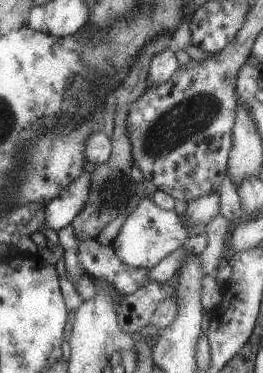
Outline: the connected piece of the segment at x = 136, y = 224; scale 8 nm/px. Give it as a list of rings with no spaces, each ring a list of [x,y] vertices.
[[[145,198],[128,213],[110,247],[121,263],[148,270],[162,261],[166,255],[174,253],[188,235],[188,231],[180,222],[180,217],[172,209],[162,210],[150,198]]]

